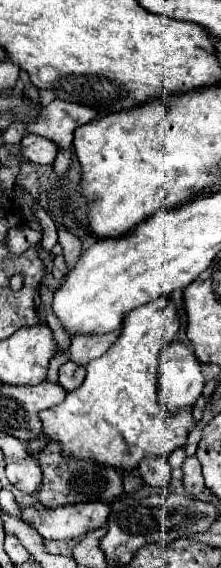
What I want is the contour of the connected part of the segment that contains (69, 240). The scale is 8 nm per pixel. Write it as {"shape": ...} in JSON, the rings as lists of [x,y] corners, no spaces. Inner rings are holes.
{"shape":[[[67,232],[67,234],[59,234],[59,244],[63,246],[63,256],[67,260],[67,266],[71,268],[75,262],[77,262],[77,256],[81,254],[81,240]]]}

